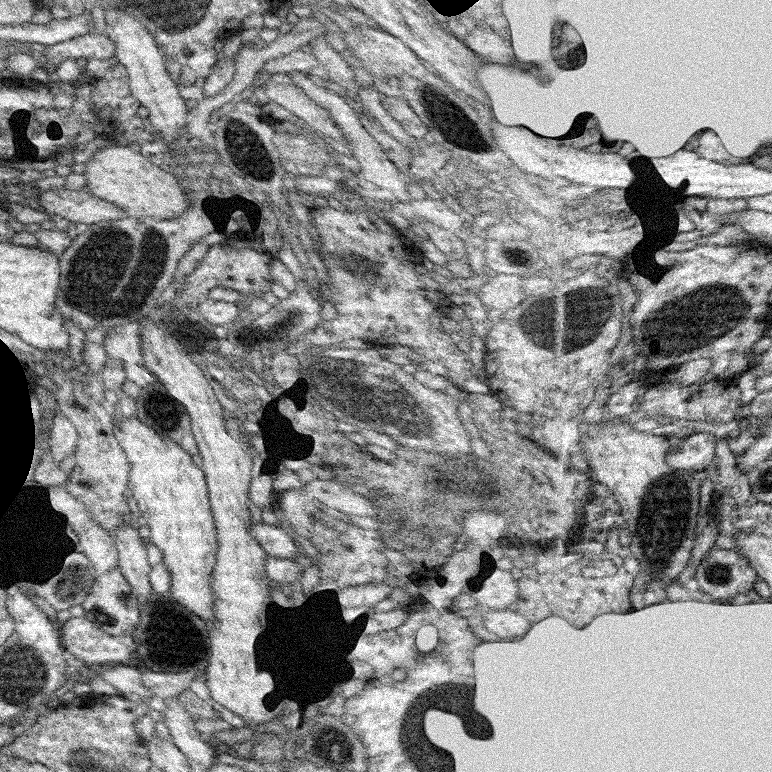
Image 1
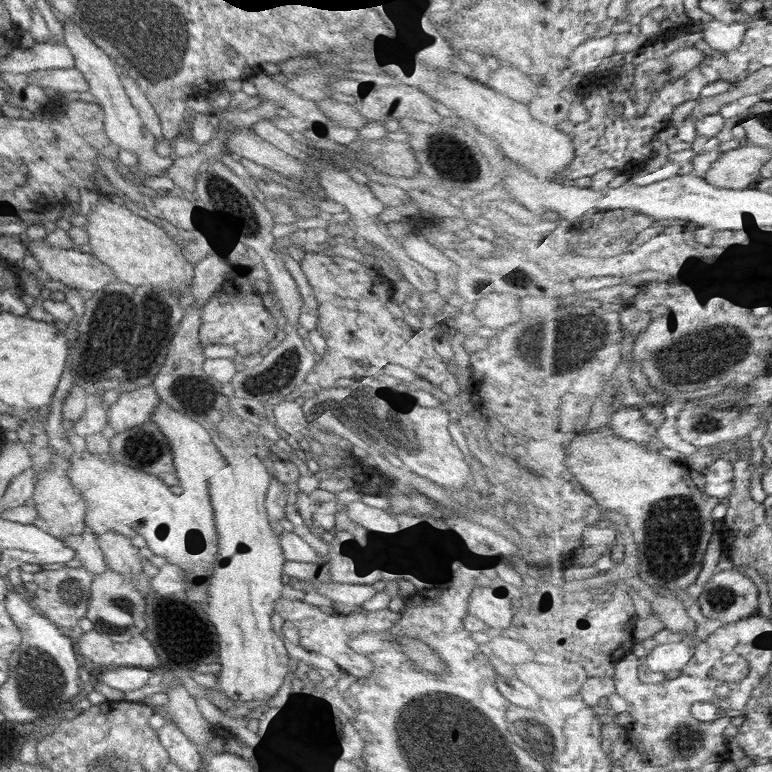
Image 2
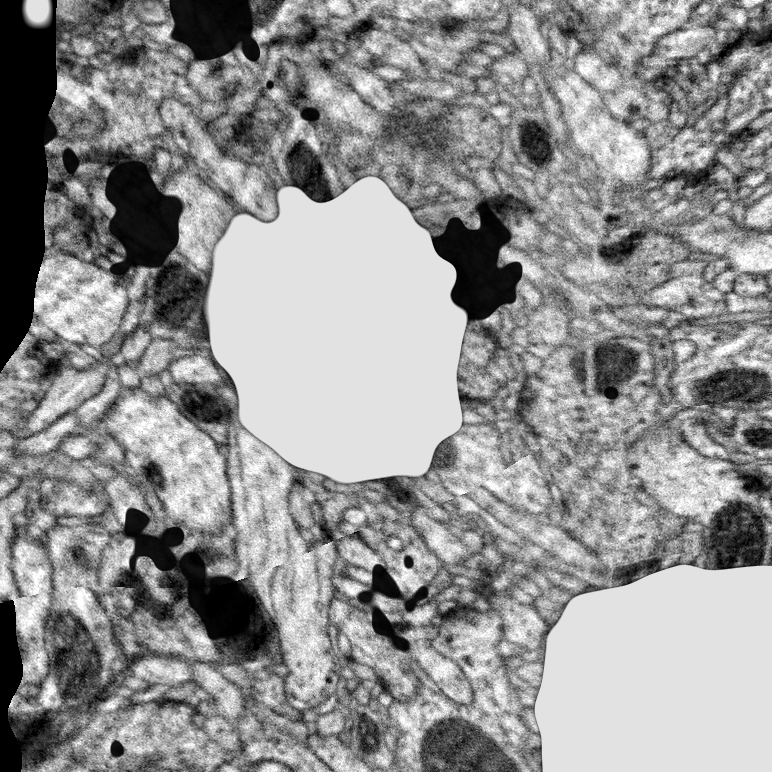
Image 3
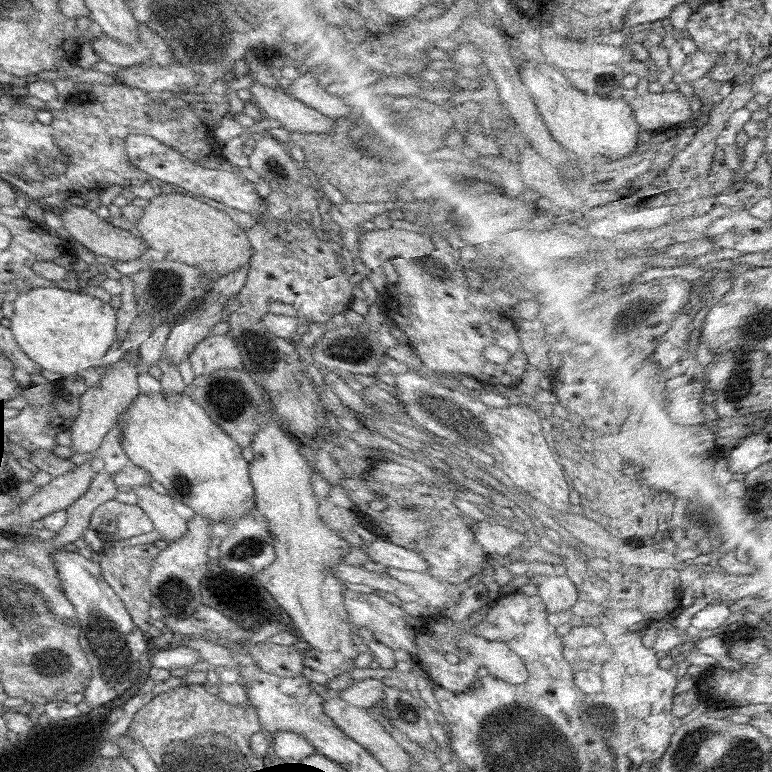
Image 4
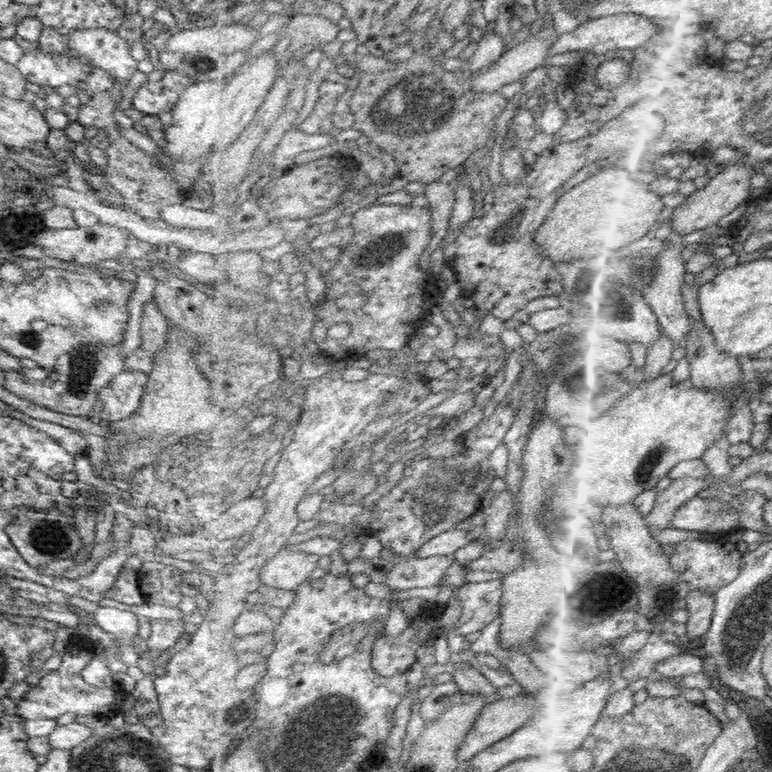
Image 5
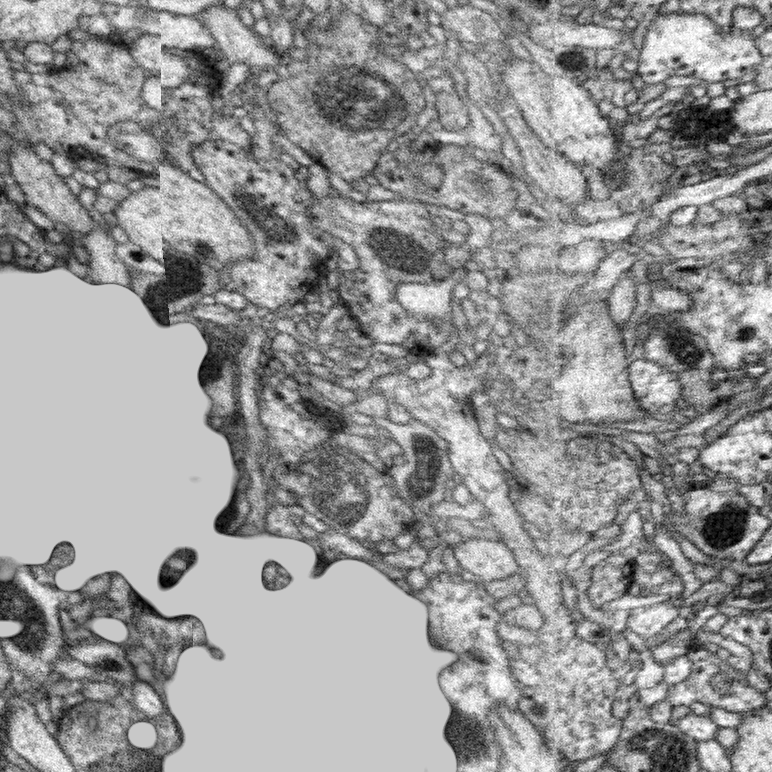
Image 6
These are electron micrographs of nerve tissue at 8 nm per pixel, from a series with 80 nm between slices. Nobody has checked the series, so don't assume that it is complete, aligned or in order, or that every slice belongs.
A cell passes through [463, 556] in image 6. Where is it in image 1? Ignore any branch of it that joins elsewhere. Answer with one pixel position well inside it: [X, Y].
[496, 590]

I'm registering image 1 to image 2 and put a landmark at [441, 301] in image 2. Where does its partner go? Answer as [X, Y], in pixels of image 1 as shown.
[475, 268]

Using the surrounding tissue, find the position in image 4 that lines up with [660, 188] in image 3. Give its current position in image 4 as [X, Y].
[651, 144]

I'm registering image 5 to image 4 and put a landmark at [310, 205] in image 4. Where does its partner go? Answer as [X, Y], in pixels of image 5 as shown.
[484, 184]

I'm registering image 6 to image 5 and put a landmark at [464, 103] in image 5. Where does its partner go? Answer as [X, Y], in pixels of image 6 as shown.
[309, 98]

